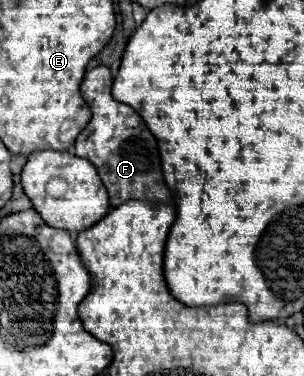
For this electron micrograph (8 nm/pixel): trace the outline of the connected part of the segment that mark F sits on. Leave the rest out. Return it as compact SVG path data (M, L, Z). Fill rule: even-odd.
M96 66L86 72L80 92L92 110L92 120L84 128L84 132L80 132L74 144L74 154L90 160L96 166L110 194L112 208L128 200L172 204L174 200L162 178L160 154L152 132L144 128L142 118L130 106L116 102L112 98L110 88L112 88L112 72L106 66Z

